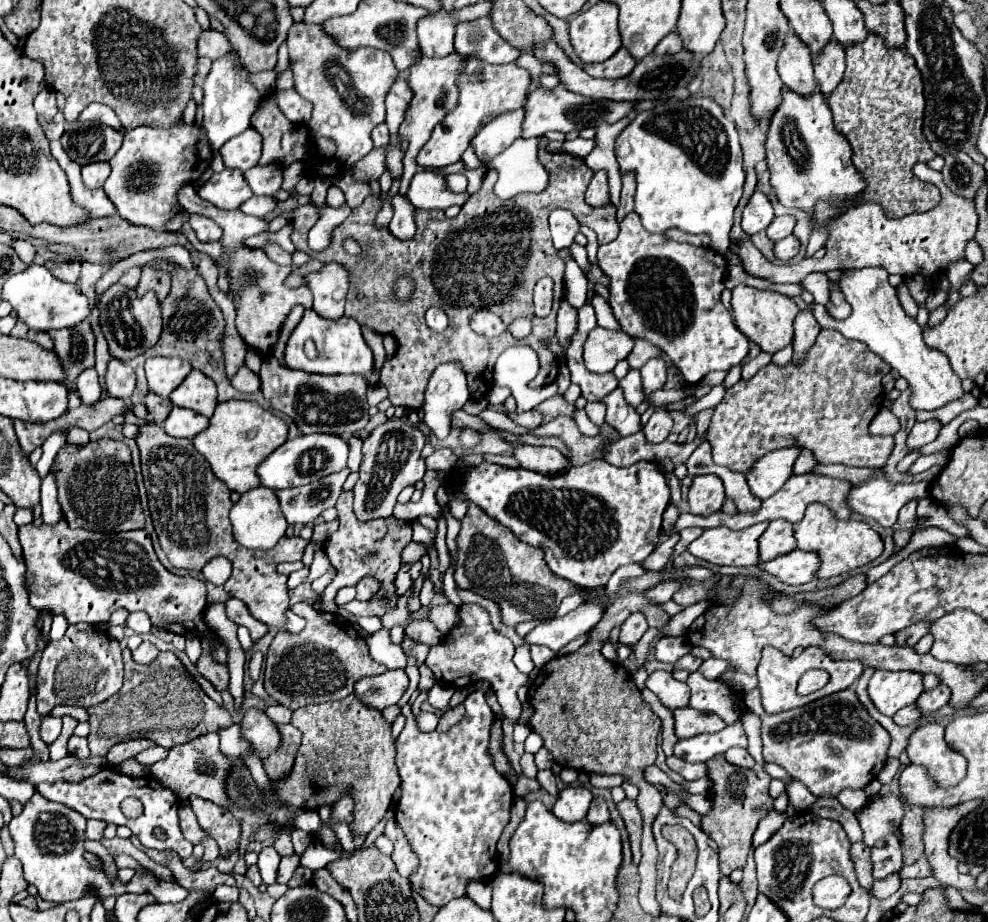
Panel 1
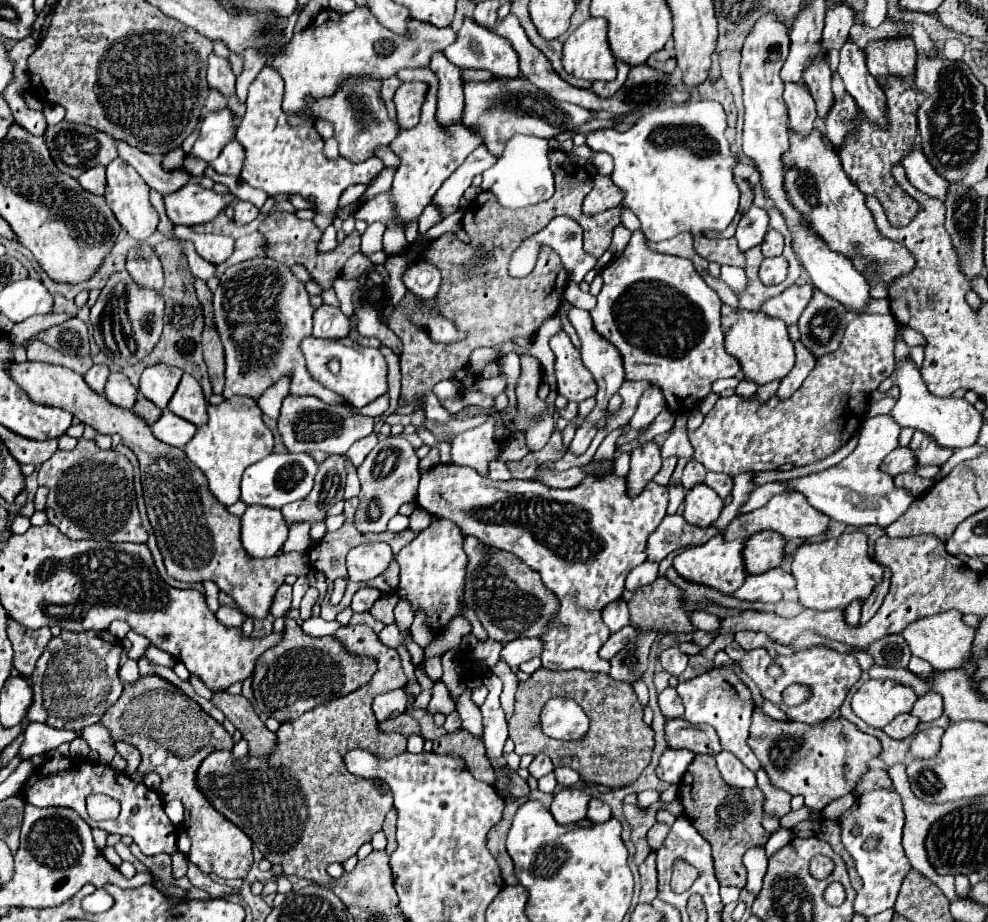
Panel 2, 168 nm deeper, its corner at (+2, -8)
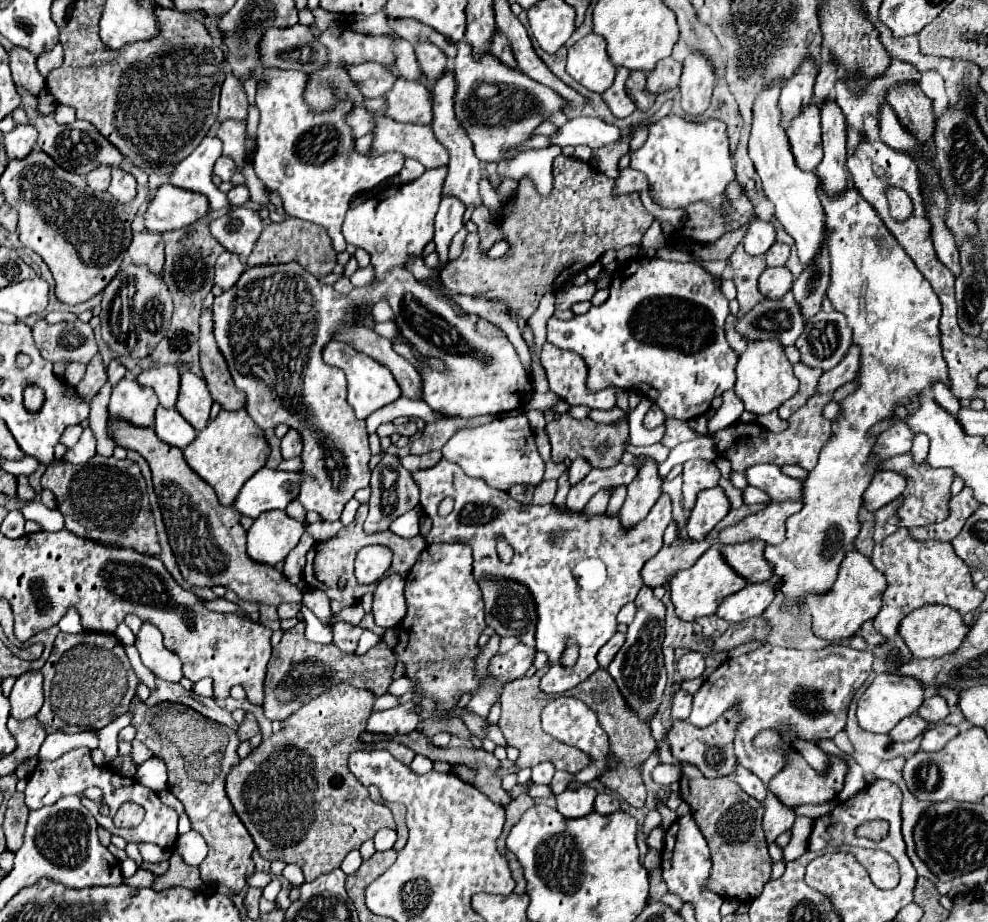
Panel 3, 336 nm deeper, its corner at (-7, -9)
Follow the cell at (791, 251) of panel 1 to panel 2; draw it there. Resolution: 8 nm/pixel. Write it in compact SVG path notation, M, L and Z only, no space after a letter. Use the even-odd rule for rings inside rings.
M784 255L772 257L772 259L764 259L760 265L760 279L766 285L774 285L774 283L782 283L788 271L788 261Z

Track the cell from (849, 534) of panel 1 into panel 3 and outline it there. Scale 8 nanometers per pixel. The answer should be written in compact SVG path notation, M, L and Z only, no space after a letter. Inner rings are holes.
M857 550L847 552L839 568L839 578L833 584L831 592L827 592L825 596L809 596L805 602L813 616L815 636L829 642L839 642L843 638L855 636L861 630L861 624L873 620L881 610L881 596L885 586L885 576L875 566L871 566L869 558L859 554Z

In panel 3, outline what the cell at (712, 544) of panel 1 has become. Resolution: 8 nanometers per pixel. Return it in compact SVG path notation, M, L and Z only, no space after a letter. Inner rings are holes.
M715 544L691 568L679 570L675 578L671 578L669 590L671 590L671 602L675 606L675 614L685 622L693 622L697 618L713 614L725 596L739 592L745 584L747 582L739 578L739 574L735 574L733 568L729 568L727 562L723 560L721 544Z

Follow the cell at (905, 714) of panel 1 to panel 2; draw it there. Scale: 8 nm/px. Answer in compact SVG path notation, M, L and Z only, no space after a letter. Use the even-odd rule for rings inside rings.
M902 713L902 715L898 715L892 723L888 723L888 725L884 727L884 733L890 735L892 739L904 739L904 737L908 737L908 735L912 735L912 733L916 731L918 723L920 723L920 721L918 721L914 715Z

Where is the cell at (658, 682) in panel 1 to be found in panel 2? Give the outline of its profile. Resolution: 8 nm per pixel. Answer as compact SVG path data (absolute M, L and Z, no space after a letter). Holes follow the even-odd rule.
M666 687L660 695L658 695L658 705L660 705L660 711L666 719L674 719L674 717L682 717L684 713L684 705L682 705L682 699L678 697L676 689L674 687Z

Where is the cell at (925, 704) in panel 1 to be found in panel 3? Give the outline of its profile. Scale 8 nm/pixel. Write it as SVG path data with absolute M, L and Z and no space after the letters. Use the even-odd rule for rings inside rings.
M935 694L935 696L929 696L929 698L923 700L923 704L919 706L917 714L927 722L939 722L949 714L949 706L947 706L943 696Z

